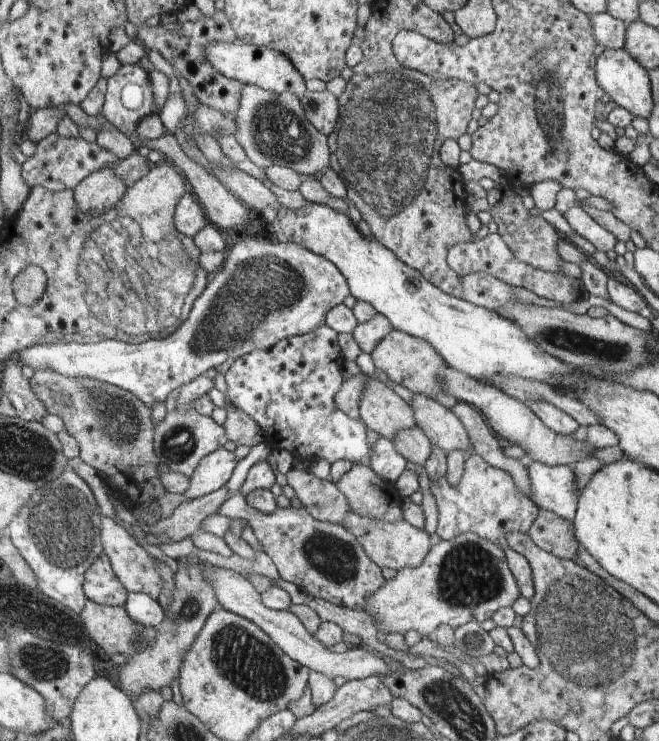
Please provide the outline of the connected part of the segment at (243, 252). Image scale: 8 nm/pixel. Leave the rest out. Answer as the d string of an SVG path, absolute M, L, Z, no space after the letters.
M270 235L244 236L226 253L228 257L222 268L210 277L205 292L197 298L189 317L166 338L146 337L137 342L106 339L97 343L42 343L19 353L21 366L28 365L34 372L50 369L67 377L98 379L129 390L152 408L156 400L165 401L172 390L187 385L228 358L236 360L250 351L270 348L276 341L316 330L325 324L327 312L351 294L348 279L333 262L294 241L282 243Z

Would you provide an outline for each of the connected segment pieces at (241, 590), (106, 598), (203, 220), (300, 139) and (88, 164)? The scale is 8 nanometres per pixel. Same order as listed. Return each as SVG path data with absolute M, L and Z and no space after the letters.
M200 562L200 568L206 580L210 581L211 585L214 586L218 602L220 602L222 608L234 611L236 614L257 623L287 655L290 655L290 658L302 663L304 666L309 666L310 670L325 674L329 679L342 676L347 681L362 680L376 675L391 673L391 668L387 665L387 658L383 656L377 657L368 648L347 649L343 653L331 652L306 630L304 624L292 612L268 608L261 601L261 594L254 589L252 583L245 576L222 567L211 566L208 569L203 562Z
M105 554L94 562L94 566L90 566L90 574L85 574L85 579L88 600L113 607L125 606L129 592Z
M192 190L186 191L185 196L181 198L173 222L176 224L178 231L190 238L196 236L208 222L205 211Z
M256 84L246 85L241 92L240 106L235 112L237 130L233 132L236 140L244 147L248 158L261 169L272 168L274 165L291 168L302 177L322 172L330 166L332 151L329 149L328 136L323 135L309 121L305 114L299 96L292 93L276 94L274 91L264 90Z
M54 131L36 143L36 152L31 157L27 157L22 165L22 174L30 188L40 185L53 191L74 190L89 174L111 165L114 167L118 162L120 160L117 156L99 145L97 141L87 141L80 135L66 138L58 134L58 131Z

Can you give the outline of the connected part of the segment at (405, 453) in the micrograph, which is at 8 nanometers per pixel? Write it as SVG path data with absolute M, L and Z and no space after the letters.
M416 424L412 428L401 430L392 440L394 448L408 461L424 467L430 456L431 440Z

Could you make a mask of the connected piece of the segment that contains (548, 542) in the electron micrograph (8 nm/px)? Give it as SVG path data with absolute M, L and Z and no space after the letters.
M540 510L528 535L542 550L549 551L558 558L578 561L580 544L574 529L572 521L555 512Z

